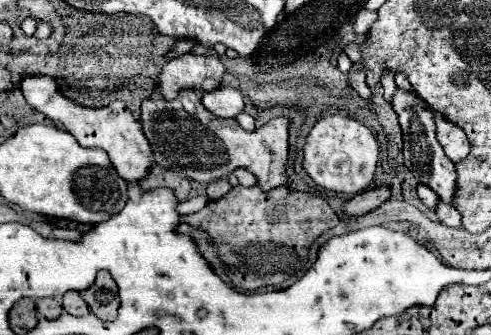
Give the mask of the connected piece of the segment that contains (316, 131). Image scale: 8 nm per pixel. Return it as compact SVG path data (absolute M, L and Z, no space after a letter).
M331 114L323 116L307 134L303 146L303 170L315 184L339 194L357 194L369 188L379 160L379 142L359 120Z

